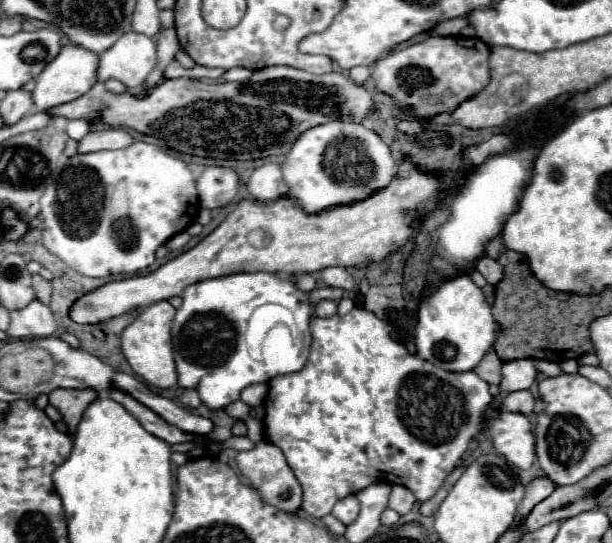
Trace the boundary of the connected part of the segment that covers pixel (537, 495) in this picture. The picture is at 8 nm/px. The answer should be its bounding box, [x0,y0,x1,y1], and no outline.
[518,476,556,520]

